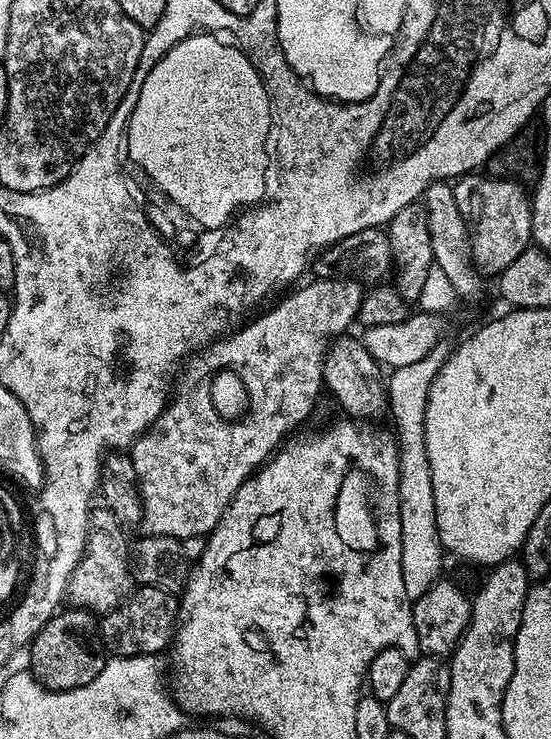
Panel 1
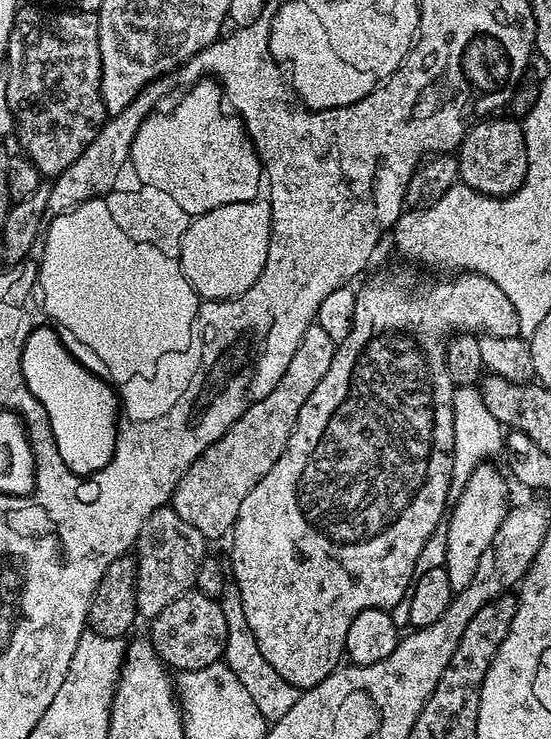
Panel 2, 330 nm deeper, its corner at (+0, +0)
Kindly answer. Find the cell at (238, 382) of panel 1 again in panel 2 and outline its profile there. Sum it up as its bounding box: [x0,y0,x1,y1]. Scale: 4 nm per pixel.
[170,322,337,541]

